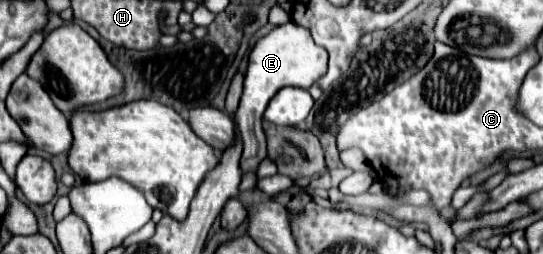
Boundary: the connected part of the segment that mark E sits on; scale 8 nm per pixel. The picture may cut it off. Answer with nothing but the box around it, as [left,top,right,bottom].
[236,21,328,171]

